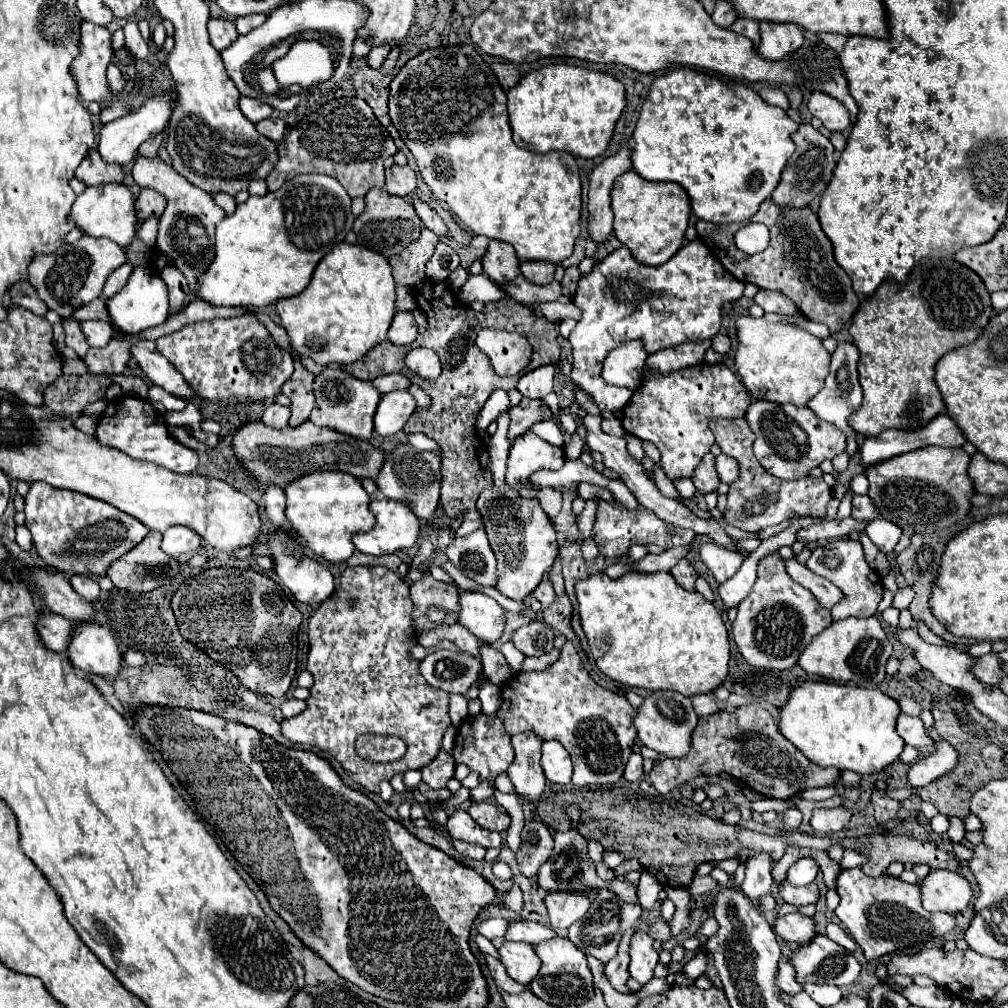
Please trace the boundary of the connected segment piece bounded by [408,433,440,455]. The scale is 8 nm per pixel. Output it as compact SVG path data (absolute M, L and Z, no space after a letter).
M410 433L408 435L408 441L412 443L412 445L416 445L416 449L436 449L438 451L438 455L440 455L440 447L430 439L430 437L426 437L424 433Z

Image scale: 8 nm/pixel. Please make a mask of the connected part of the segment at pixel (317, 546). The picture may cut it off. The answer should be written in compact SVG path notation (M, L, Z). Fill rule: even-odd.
M324 471L324 473L312 473L312 475L304 475L300 479L296 479L294 483L290 483L286 489L286 517L292 523L292 527L298 531L298 535L302 539L308 541L308 545L312 547L312 551L316 555L320 555L322 559L330 561L330 563L340 563L346 561L352 553L354 553L354 543L352 537L356 533L366 533L376 525L376 517L370 511L370 497L364 491L364 487L360 485L360 479L342 473L342 471Z

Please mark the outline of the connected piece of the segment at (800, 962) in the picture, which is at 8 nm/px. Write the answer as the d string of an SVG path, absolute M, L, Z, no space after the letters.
M816 935L806 947L794 953L790 963L796 967L798 983L810 981L842 987L850 985L860 973L860 963L854 955L826 935Z

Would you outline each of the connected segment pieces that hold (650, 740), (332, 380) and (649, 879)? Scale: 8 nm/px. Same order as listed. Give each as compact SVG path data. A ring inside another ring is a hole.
M652 691L644 697L638 713L634 715L634 727L638 729L638 739L666 757L682 757L690 749L690 735L696 727L698 715L692 707L692 699L680 695L678 691Z
M328 367L314 379L314 395L316 395L316 405L310 413L310 421L314 425L328 427L338 433L358 437L364 441L372 439L372 429L374 429L372 417L374 417L376 405L380 401L380 393L370 381L356 379L356 377L348 375L346 371L342 371L340 367L338 369Z
M642 871L638 889L638 904L642 909L651 909L658 900L659 892L662 890L663 885L652 875L649 871Z

